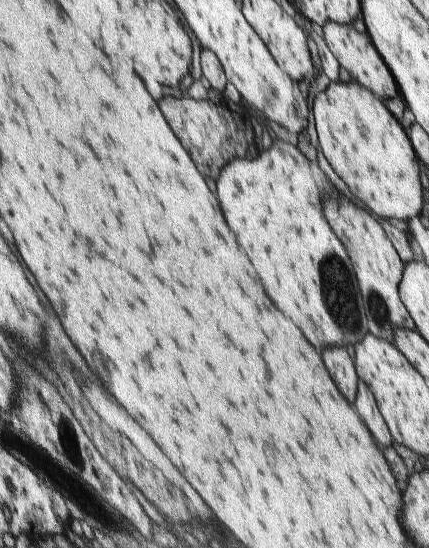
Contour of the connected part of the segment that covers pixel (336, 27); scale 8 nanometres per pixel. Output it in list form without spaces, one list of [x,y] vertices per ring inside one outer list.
[[[328,22],[324,24],[323,32],[330,52],[338,59],[341,66],[348,70],[352,80],[360,83],[364,88],[369,88],[374,96],[382,100],[394,98],[400,94],[390,69],[378,54],[367,31],[362,33],[355,30],[353,25]]]

